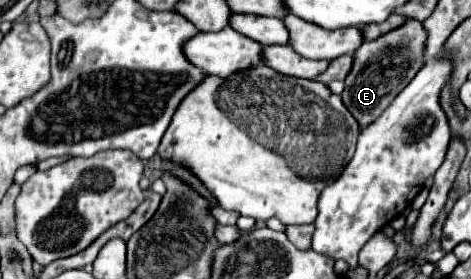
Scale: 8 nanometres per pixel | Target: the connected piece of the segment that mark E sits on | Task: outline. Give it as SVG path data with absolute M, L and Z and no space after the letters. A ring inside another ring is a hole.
M408 19L402 27L396 27L374 41L364 41L354 51L354 63L344 79L342 103L360 123L366 127L382 115L382 111L392 103L392 99L414 79L414 75L424 67L426 61L426 29L422 21Z

